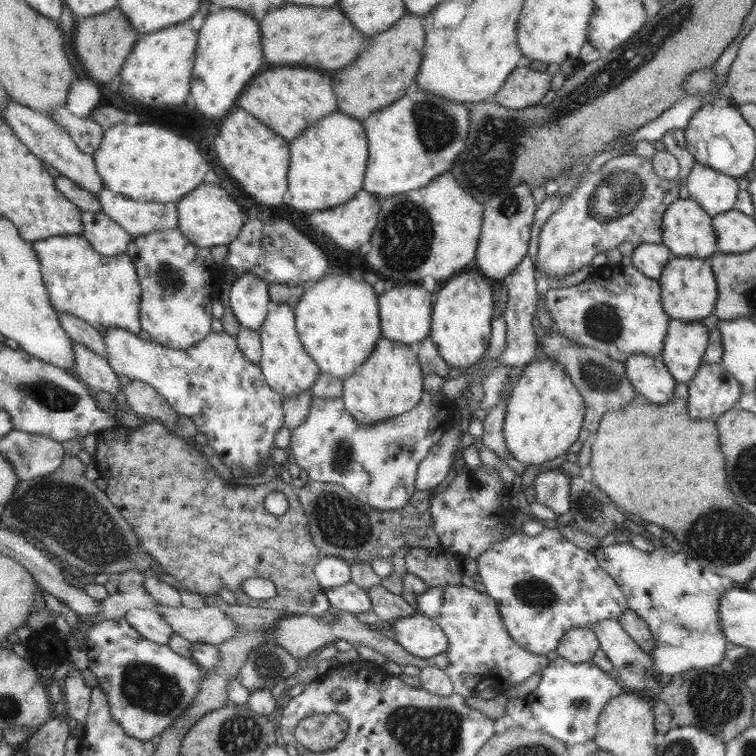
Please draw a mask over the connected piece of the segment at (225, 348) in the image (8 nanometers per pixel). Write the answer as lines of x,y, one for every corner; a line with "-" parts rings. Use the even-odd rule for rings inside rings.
107,328
101,334
114,372
149,384
178,415
191,418
229,469
236,466
254,475
260,463
271,457
274,437
285,426
283,397
266,384
259,365
245,358
236,337
212,330
196,345
176,350
120,328

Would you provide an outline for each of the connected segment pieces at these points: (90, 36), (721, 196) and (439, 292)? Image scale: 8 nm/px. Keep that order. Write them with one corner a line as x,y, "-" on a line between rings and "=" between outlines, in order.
117,6
102,14
79,20
80,22
77,20
76,23
78,26
74,38
75,54
82,62
88,78
94,78
98,82
110,82
127,62
130,51
141,34
132,27
132,23
125,18
124,13
=
700,163
692,167
685,181
689,198
698,202
711,217
732,210
740,190
737,178
=
473,269
454,275
436,289
429,337
448,366
465,370
483,359
491,337
492,314
496,305
492,284

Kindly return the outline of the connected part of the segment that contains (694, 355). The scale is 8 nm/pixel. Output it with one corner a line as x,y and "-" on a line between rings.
670,319
661,352
677,382
689,383
703,363
711,322

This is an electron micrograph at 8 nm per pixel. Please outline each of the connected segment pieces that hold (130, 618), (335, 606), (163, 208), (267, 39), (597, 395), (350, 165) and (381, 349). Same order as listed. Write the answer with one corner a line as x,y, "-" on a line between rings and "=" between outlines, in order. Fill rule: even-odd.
134,608
129,610
124,618
144,638
156,644
168,645
174,633
166,619
156,610
=
351,581
336,589
326,590
331,611
344,610
358,615
359,612
368,612
372,608
372,603
367,593
=
106,186
100,190
98,199
101,204
101,211
116,224
119,224
131,237
177,227
177,206
173,202
138,202
122,194
116,194
108,190
=
284,4
271,10
260,21
263,57
270,64
301,64
326,70
338,70
353,60
364,48
362,33
335,7
=
556,329
547,330
542,336
539,346
548,360
564,367
566,374
578,389
585,406
583,428
589,430
591,435
598,430
598,424
600,424
603,414
624,409
623,406
631,403
633,398
638,395
625,373
623,360
616,361
605,352
578,344
570,338
562,336
=
336,111
317,120
289,143
284,204
298,212
322,211
348,202
363,189
368,143
362,121
=
381,336
370,356
343,380
344,406
361,426
384,422
412,410
419,403
425,391
424,376
415,348

